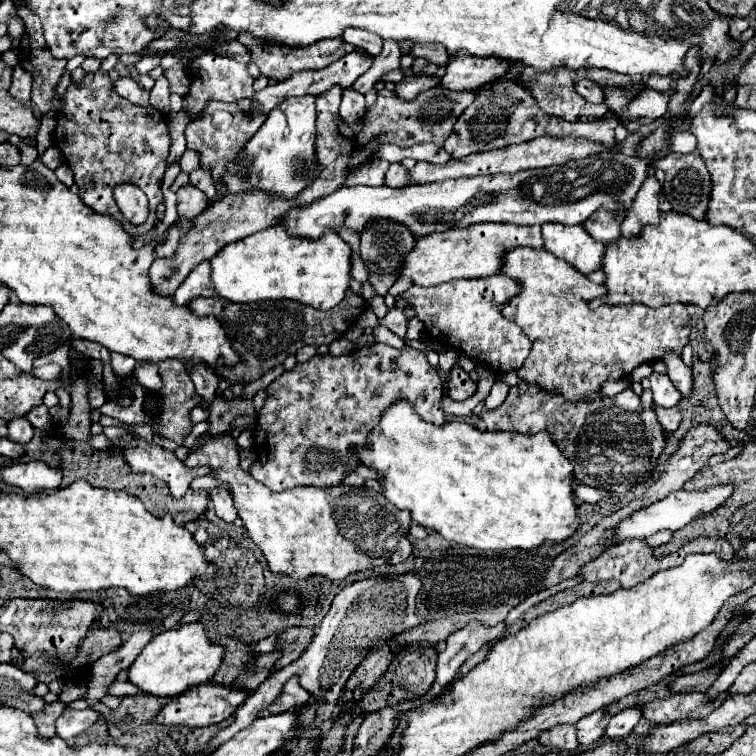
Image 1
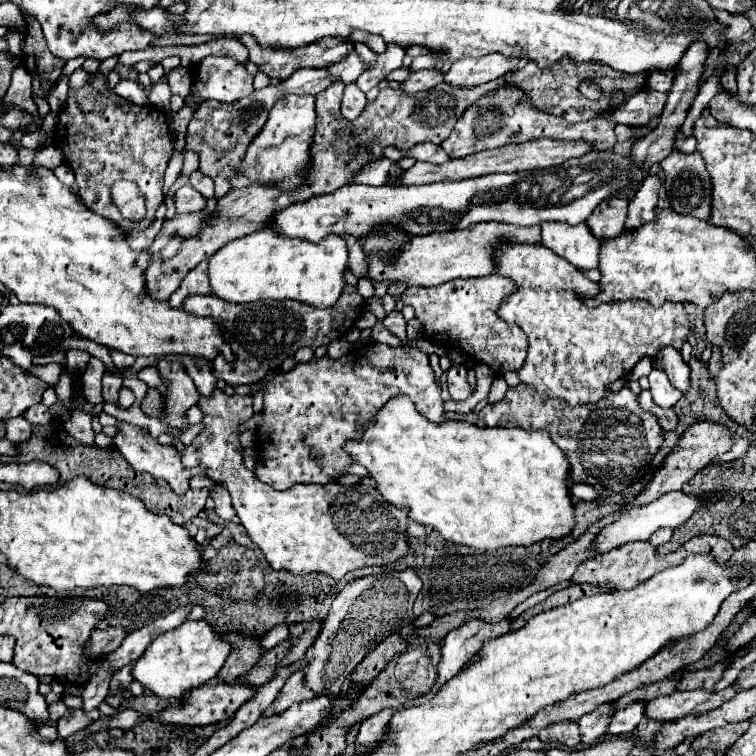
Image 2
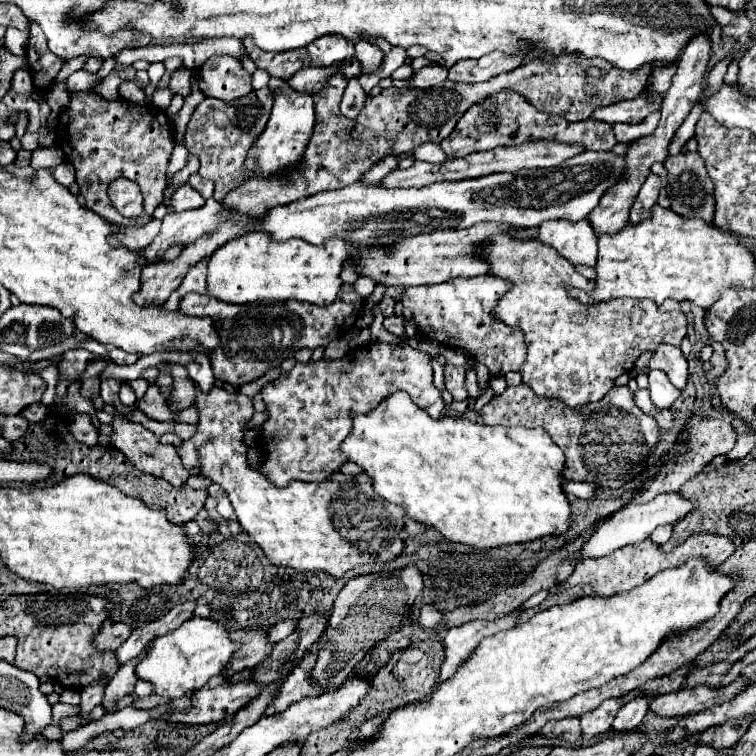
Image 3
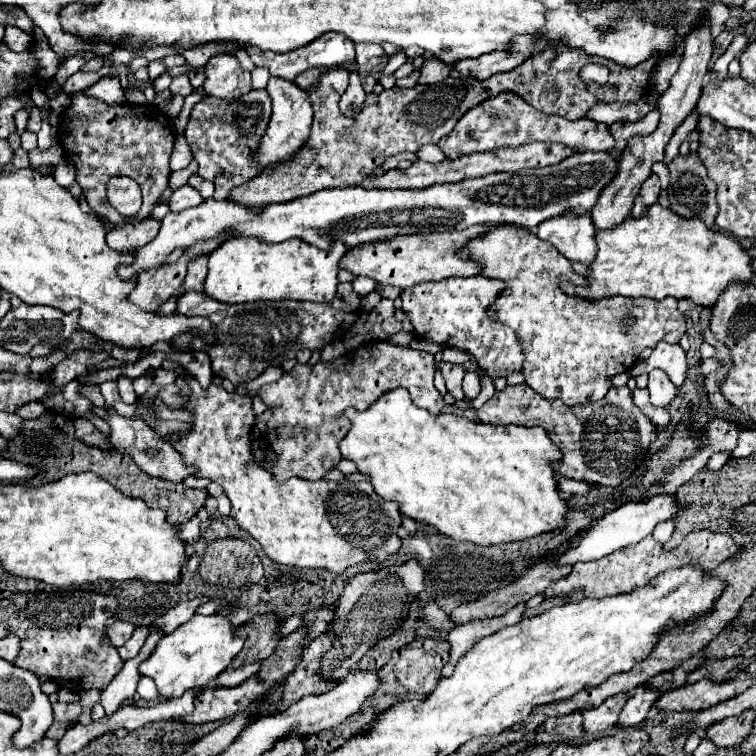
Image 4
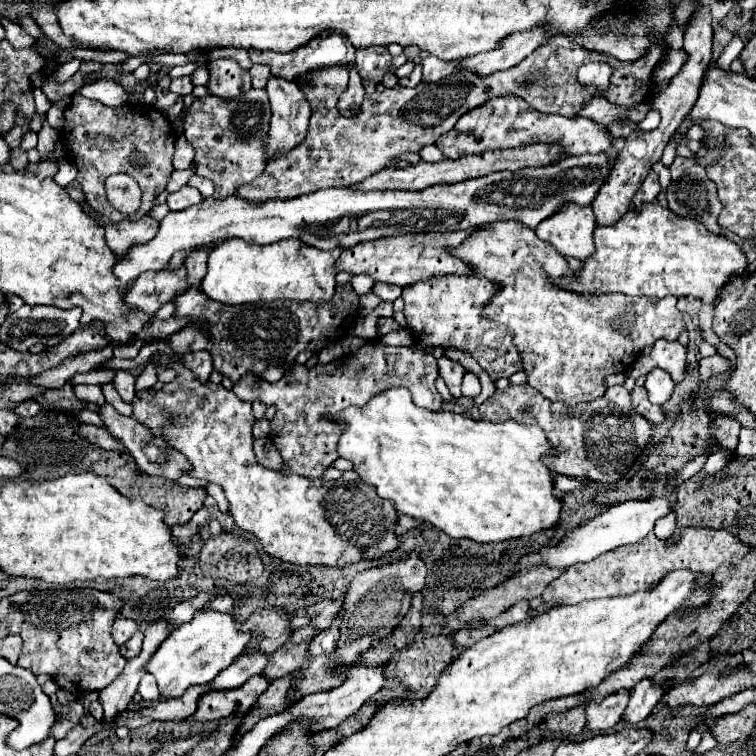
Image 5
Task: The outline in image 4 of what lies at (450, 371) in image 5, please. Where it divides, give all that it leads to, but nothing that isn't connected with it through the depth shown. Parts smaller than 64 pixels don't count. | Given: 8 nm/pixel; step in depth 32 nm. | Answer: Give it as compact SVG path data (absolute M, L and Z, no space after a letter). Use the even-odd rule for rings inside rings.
M440 362L444 380L446 380L446 388L448 392L456 398L456 400L464 400L464 392L462 392L462 378L464 378L464 368L456 366L456 364L448 364L448 362Z

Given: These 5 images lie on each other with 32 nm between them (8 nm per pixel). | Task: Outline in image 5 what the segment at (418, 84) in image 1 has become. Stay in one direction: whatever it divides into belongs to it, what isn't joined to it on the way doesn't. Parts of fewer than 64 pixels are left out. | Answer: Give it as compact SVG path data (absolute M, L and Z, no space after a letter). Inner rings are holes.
M426 56L422 60L422 82L440 82L456 70L456 64L444 64L436 56Z

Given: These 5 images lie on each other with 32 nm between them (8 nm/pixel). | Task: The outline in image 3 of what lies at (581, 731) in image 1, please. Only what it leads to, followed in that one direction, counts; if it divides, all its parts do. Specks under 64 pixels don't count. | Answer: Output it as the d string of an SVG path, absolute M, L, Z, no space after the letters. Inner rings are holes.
M606 700L604 704L600 704L600 708L596 708L592 712L586 712L580 718L582 738L590 740L594 736L606 734L610 730L610 724L612 724L618 710L620 710L620 700Z

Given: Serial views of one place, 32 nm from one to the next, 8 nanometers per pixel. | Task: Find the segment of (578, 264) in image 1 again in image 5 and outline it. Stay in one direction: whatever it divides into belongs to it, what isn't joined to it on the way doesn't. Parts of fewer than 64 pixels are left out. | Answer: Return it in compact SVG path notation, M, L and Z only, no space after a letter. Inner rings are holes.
M566 204L560 212L538 224L536 236L550 242L562 256L584 262L594 254L594 228L596 220L592 220L592 208Z

